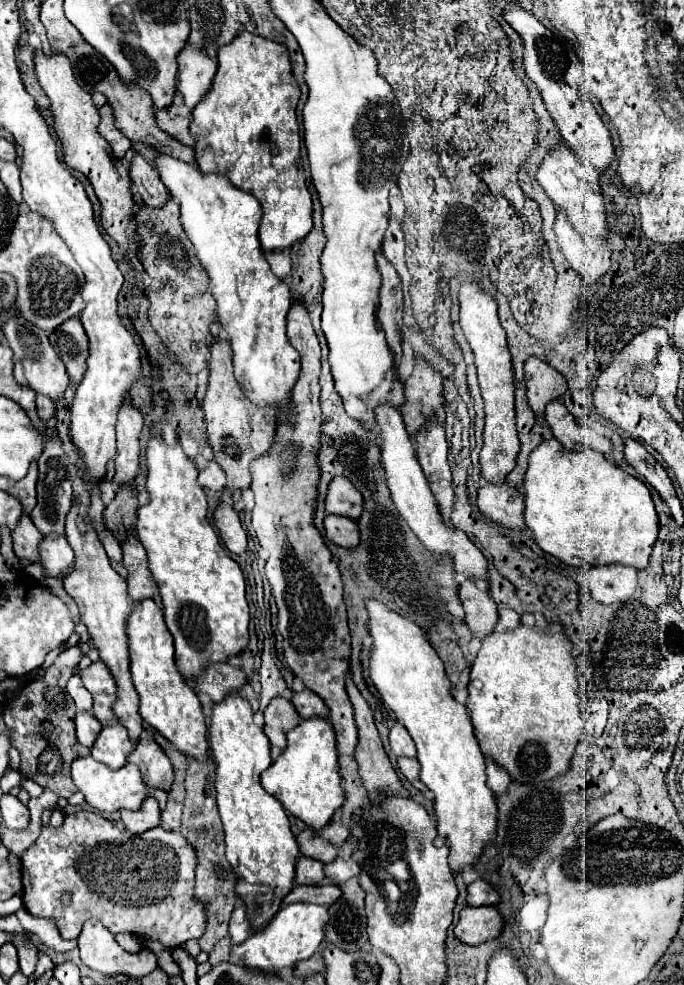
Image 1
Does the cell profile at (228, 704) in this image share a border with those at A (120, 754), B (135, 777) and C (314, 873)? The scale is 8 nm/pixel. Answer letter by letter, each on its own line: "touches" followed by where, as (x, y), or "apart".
A: apart
B: apart
C: touches (295, 865)

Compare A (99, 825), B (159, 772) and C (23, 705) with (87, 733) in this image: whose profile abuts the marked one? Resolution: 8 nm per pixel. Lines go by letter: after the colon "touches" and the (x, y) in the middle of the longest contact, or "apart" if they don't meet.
A: apart
B: apart
C: touches (75, 734)

